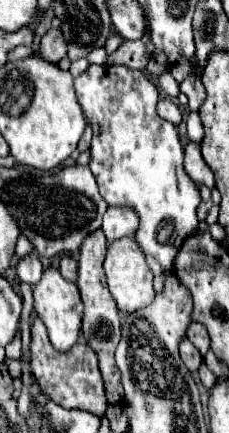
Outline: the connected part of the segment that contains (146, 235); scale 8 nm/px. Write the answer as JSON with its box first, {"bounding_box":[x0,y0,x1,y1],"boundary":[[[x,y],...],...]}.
{"bounding_box":[76,64,200,270],"boundary":[[[92,64],[82,76],[76,78],[76,94],[84,114],[90,120],[90,128],[94,132],[92,138],[92,160],[90,168],[98,180],[102,198],[110,206],[134,206],[138,212],[139,226],[136,231],[136,242],[148,254],[152,254],[164,270],[172,270],[176,252],[184,244],[188,236],[198,230],[196,208],[200,204],[198,186],[186,176],[182,158],[184,150],[178,138],[178,130],[174,124],[162,120],[156,112],[158,88],[142,70],[128,70],[124,66],[96,66]]]}

